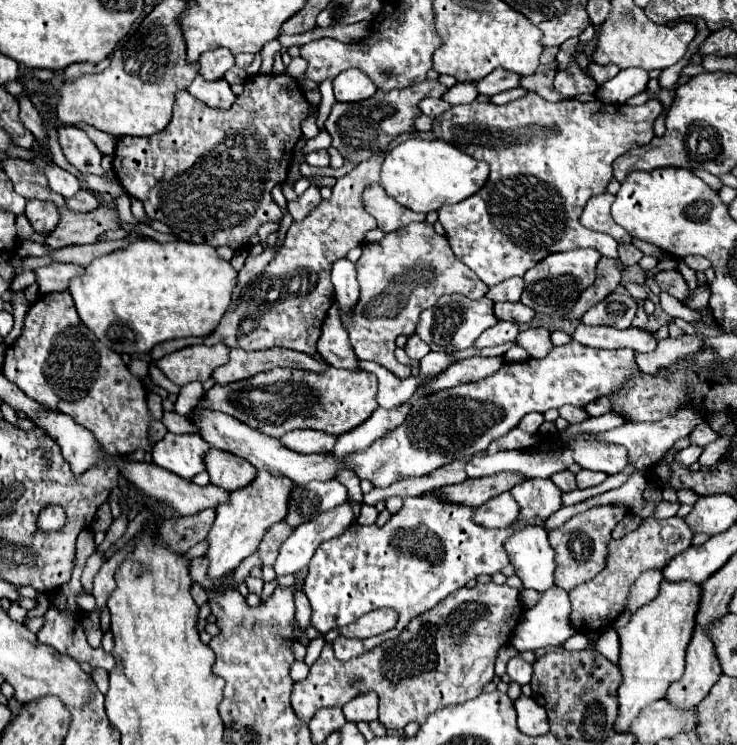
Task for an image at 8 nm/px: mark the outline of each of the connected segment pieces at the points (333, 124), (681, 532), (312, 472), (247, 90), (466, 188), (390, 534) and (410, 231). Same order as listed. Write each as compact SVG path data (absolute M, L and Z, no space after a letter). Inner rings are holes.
M424 80L402 90L390 90L390 92L378 90L370 100L356 102L356 104L336 102L324 126L332 136L332 146L340 150L344 160L362 162L370 158L374 152L382 152L382 148L386 148L386 144L394 140L398 134L412 132L414 120L420 116L418 102L428 96L442 96L446 90L448 88L438 80Z
M672 516L666 520L646 518L634 532L628 532L618 540L610 540L604 570L596 578L570 590L572 628L582 634L598 634L600 630L610 628L626 610L630 588L638 580L638 576L646 570L662 570L676 554L692 546L692 536L694 532L690 532L684 518Z
M210 412L210 416L202 416L202 420L194 420L194 424L200 428L200 436L212 446L226 452L232 452L256 468L266 468L274 476L288 476L296 484L308 484L310 480L332 480L334 468L330 468L330 460L326 456L314 454L314 456L302 456L298 452L290 452L278 438L262 436L260 432L254 432L252 428L246 428L244 424L238 424L232 416L222 416L222 412Z
M256 74L256 76L250 76L246 82L244 82L244 92L240 96L236 96L236 102L228 108L228 110L220 110L220 108L210 108L206 104L202 104L200 100L196 100L194 96L190 96L186 90L180 90L176 92L176 102L174 102L174 112L172 112L172 120L170 124L154 134L154 136L120 136L118 142L116 142L116 152L114 152L114 160L112 160L112 172L116 176L116 180L122 184L122 188L142 200L144 204L144 210L146 210L146 216L152 218L152 220L160 220L164 222L166 226L172 228L172 232L184 240L184 242L192 242L192 244L208 244L208 246L228 246L232 248L234 252L240 252L244 248L248 248L250 244L250 238L258 234L258 228L266 222L278 222L282 218L282 210L274 204L270 192L276 184L282 184L286 182L288 178L288 170L290 170L290 162L292 162L292 154L294 154L294 146L298 142L298 138L302 136L300 132L300 122L310 114L310 106L308 106L308 100L304 98L302 94L302 88L300 84L288 76L288 74Z
M406 140L402 146L396 146L384 160L380 170L380 186L392 196L398 204L414 212L432 212L444 204L460 202L476 194L482 184L488 180L488 164L470 158L452 144L444 140Z
M434 490L434 492L426 492L422 496L404 498L402 510L398 514L394 514L384 526L352 524L342 536L326 540L318 546L316 556L310 560L308 576L304 580L304 594L308 596L310 606L312 606L312 626L318 632L324 634L332 628L346 626L376 608L388 606L398 612L396 626L380 636L366 638L366 640L350 640L350 638L334 640L332 646L334 646L334 654L338 656L338 660L350 660L354 656L360 656L360 654L372 650L374 646L382 644L384 640L396 638L412 618L434 608L448 594L460 590L468 580L472 580L480 574L492 576L492 574L500 572L508 564L508 556L504 550L506 538L510 538L516 530L526 528L526 526L544 526L542 518L532 518L532 520L518 518L508 528L492 530L492 528L484 528L484 526L476 524L472 520L474 512L476 512L476 508L472 508L472 506L442 500Z
M428 222L390 232L374 244L364 242L364 254L358 260L358 282L358 304L350 314L340 316L342 326L350 334L350 344L360 360L378 362L402 378L410 376L410 368L394 358L394 340L402 334L416 334L420 312L434 306L442 294L458 292L470 300L478 300L488 290L466 264L452 256L446 238L436 234Z

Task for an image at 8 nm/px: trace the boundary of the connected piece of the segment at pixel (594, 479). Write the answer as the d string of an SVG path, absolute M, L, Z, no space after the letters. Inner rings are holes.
M580 470L576 474L576 484L578 484L578 490L586 490L586 488L592 488L592 486L598 486L606 480L606 474L604 472L594 472L594 470Z

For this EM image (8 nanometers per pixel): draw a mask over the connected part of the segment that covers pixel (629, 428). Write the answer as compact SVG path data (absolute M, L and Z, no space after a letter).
M680 412L678 416L668 416L666 420L660 420L658 424L634 424L634 422L624 422L624 426L594 434L594 440L598 442L608 442L608 444L622 444L630 452L630 464L636 466L638 470L650 468L658 464L658 460L672 448L672 444L684 436L688 436L698 424L702 422L702 416L694 416L694 412Z

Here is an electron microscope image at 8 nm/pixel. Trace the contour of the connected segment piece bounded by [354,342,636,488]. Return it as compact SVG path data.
M570 342L564 346L552 348L552 352L546 358L528 358L526 362L504 362L502 368L478 382L460 384L458 388L442 390L438 394L430 394L426 400L420 400L414 404L412 414L394 430L390 430L386 436L376 440L366 452L360 452L354 456L354 468L358 468L358 476L370 480L374 486L384 488L390 486L402 478L410 476L424 476L432 470L440 468L442 464L448 464L450 460L472 456L478 452L484 452L492 440L498 436L504 436L512 428L518 426L522 416L530 412L544 414L550 408L560 408L564 404L572 404L578 408L584 408L588 402L608 396L614 392L614 388L622 386L622 380L630 376L636 370L634 350L594 350L588 346L582 346L578 342Z

